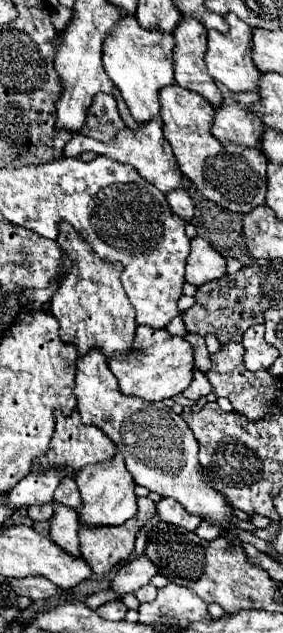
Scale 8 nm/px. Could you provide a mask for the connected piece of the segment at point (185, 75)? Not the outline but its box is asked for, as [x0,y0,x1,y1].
[174,17,222,107]

